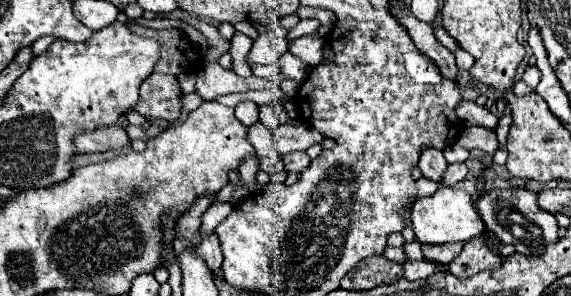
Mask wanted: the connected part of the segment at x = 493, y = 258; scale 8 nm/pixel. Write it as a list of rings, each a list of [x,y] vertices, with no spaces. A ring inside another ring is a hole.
[[[481,234],[469,242],[465,242],[457,260],[449,264],[449,272],[459,278],[469,278],[481,270],[491,270],[501,266],[501,256],[487,246],[487,236]]]

